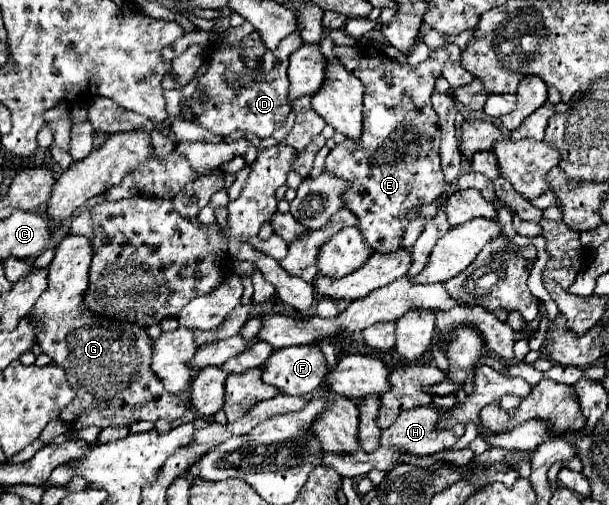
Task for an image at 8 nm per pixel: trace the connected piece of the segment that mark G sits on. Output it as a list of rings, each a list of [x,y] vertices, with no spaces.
[[[66,237],[58,247],[56,255],[50,263],[48,271],[48,287],[36,301],[36,305],[30,311],[36,341],[42,347],[42,351],[52,357],[56,365],[60,365],[66,371],[68,385],[76,391],[76,397],[72,403],[68,403],[60,419],[70,429],[84,429],[90,425],[96,425],[100,429],[110,425],[132,425],[136,421],[148,419],[148,421],[174,421],[181,418],[189,407],[189,403],[178,396],[168,393],[158,375],[152,371],[152,339],[148,337],[146,329],[142,325],[136,325],[132,321],[118,321],[110,317],[102,317],[96,313],[88,313],[84,305],[84,295],[88,289],[88,271],[92,263],[94,249],[86,237]]]

